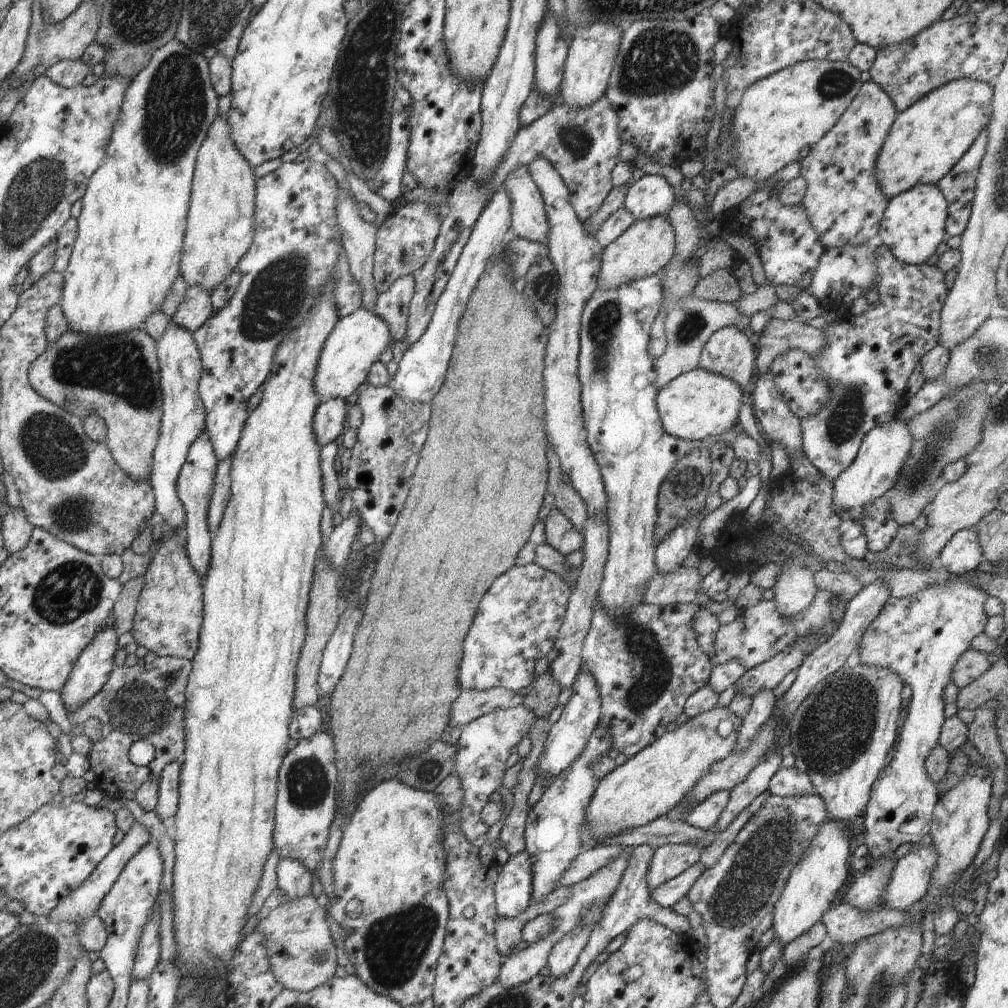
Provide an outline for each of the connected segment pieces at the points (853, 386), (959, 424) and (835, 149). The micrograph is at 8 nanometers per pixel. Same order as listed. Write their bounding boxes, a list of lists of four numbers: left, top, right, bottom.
[[800,245,948,482],[887,383,997,526],[800,80,898,250]]

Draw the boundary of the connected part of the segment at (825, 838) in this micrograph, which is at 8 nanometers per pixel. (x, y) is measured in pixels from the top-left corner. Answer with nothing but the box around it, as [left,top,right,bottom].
[772,818,855,948]

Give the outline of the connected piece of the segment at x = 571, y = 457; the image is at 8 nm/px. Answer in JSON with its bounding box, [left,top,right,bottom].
[528,158,608,516]

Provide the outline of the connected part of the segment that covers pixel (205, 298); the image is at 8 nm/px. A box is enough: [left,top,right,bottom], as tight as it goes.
[172,286,214,333]

